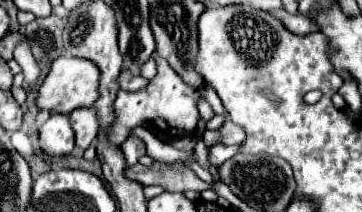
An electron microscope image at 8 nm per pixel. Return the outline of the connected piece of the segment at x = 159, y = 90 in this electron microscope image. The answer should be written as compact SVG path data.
M154 53L154 59L158 65L158 75L150 79L144 91L138 91L138 93L118 91L118 97L114 101L114 115L116 115L114 123L104 129L106 139L116 147L130 137L132 129L142 127L144 123L154 123L154 127L160 129L166 137L182 137L182 135L192 135L196 131L196 123L198 123L196 101L200 93L190 85L184 85L184 81L176 77L176 71L162 57L156 57Z

